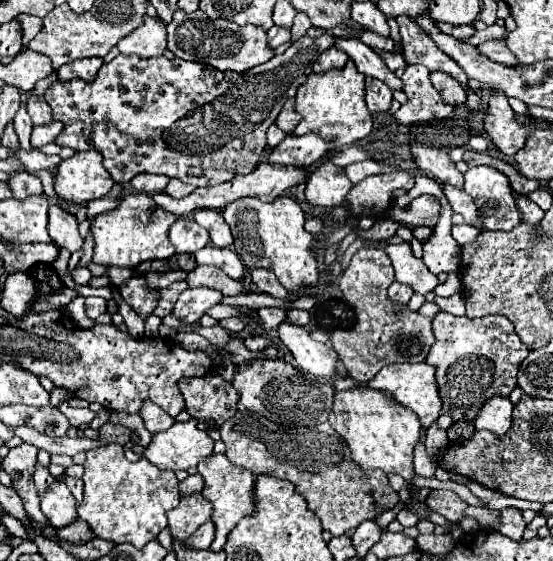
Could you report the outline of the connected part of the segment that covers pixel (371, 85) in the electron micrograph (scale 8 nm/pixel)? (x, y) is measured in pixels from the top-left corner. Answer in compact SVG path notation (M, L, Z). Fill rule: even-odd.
M367 77L365 79L365 101L371 113L381 113L387 111L391 105L391 89L387 89L387 85L383 85L383 81L375 79L375 77Z

